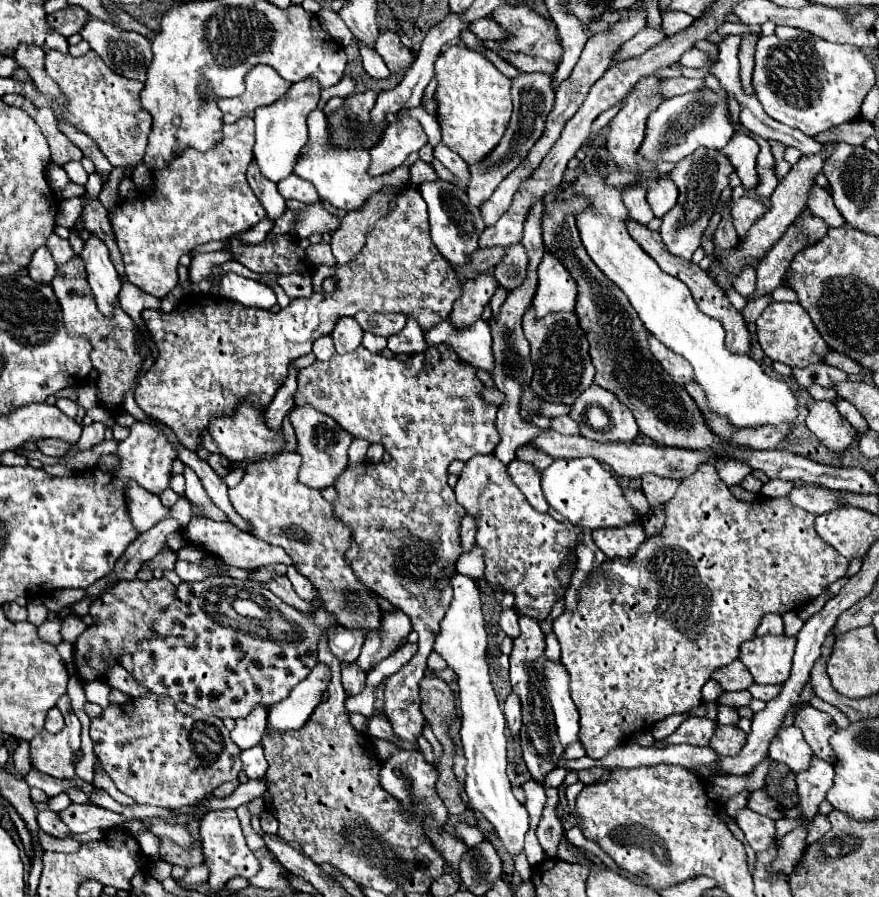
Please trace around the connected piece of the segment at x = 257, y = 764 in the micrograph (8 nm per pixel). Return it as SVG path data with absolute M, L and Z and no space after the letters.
M261 745L241 751L241 761L243 761L243 773L249 779L261 779L267 771L267 761L265 761Z

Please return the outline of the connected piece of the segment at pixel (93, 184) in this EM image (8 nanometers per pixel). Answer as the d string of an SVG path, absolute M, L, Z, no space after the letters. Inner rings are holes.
M91 173L91 175L89 175L89 181L85 183L87 197L97 197L99 193L101 193L102 187L103 181L101 177L95 175L95 173Z

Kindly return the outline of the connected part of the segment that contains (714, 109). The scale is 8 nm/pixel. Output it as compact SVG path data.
M707 87L701 91L691 91L685 95L675 95L671 99L665 99L649 115L645 139L637 153L649 163L659 163L659 161L677 163L687 155L691 155L697 147L723 149L731 137L733 137L733 127L729 125L727 97Z

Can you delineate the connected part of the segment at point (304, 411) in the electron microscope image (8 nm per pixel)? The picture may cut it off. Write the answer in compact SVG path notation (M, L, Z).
M295 407L289 413L291 425L297 435L297 453L301 455L303 463L299 469L299 483L311 487L311 489L325 489L335 483L335 479L347 469L347 449L353 441L353 435L343 431L331 417L315 411L313 407Z

